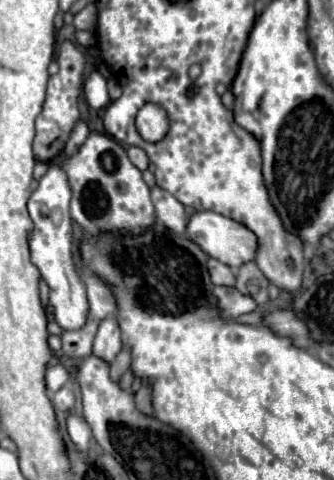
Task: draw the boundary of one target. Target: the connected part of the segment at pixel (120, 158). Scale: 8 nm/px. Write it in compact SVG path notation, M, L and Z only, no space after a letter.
M89 131L85 143L63 163L71 187L71 217L91 235L95 231L145 231L155 221L155 207L151 203L149 187L145 185L141 171L129 161L121 143L107 133Z

